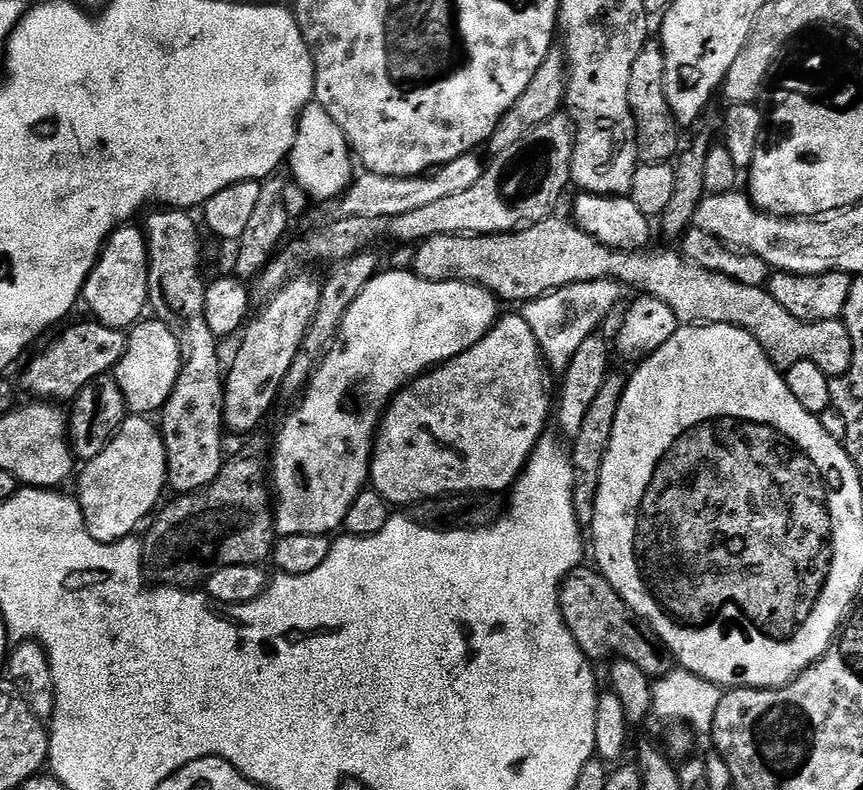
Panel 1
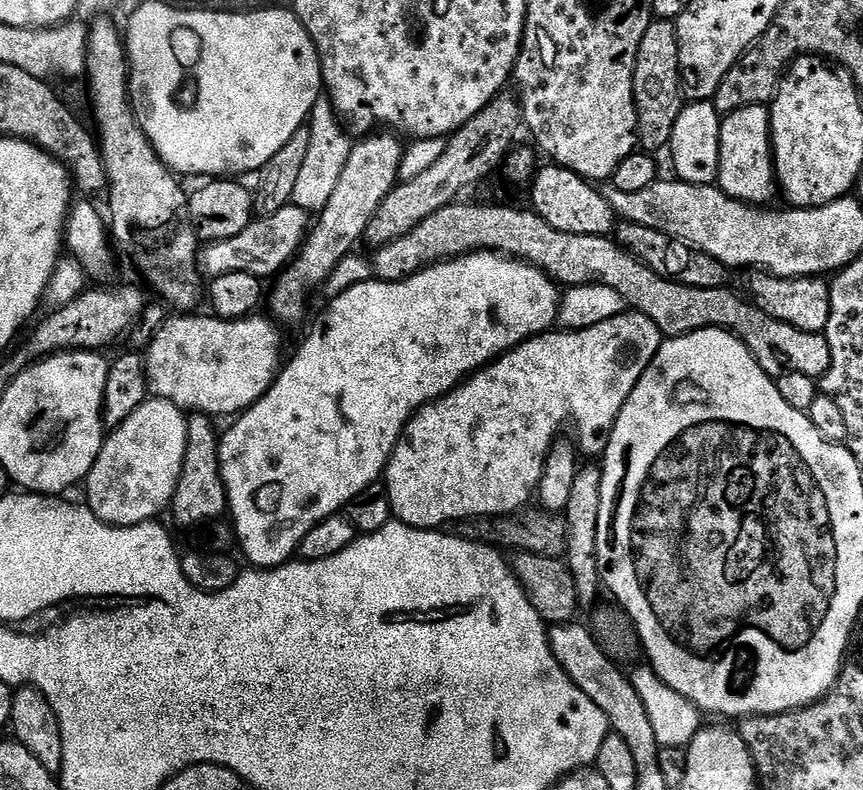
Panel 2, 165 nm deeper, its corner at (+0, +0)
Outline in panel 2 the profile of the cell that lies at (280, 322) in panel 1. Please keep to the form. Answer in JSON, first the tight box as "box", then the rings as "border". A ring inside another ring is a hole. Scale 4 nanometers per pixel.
{"box":[271,130,406,325],"border":[[[388,130],[381,131],[379,134],[369,134],[353,143],[350,158],[346,158],[346,166],[342,170],[342,175],[338,177],[338,187],[330,197],[330,202],[326,202],[324,209],[315,217],[299,254],[292,264],[279,273],[275,281],[277,284],[272,288],[273,314],[271,315],[281,325],[298,323],[308,308],[308,288],[318,287],[319,289],[324,286],[335,267],[347,256],[357,251],[356,243],[364,240],[366,226],[370,226],[370,218],[374,218],[378,206],[382,206],[382,198],[386,198],[386,194],[390,194],[390,190],[394,190],[401,179],[406,148],[400,143],[402,143],[401,137]]]}

